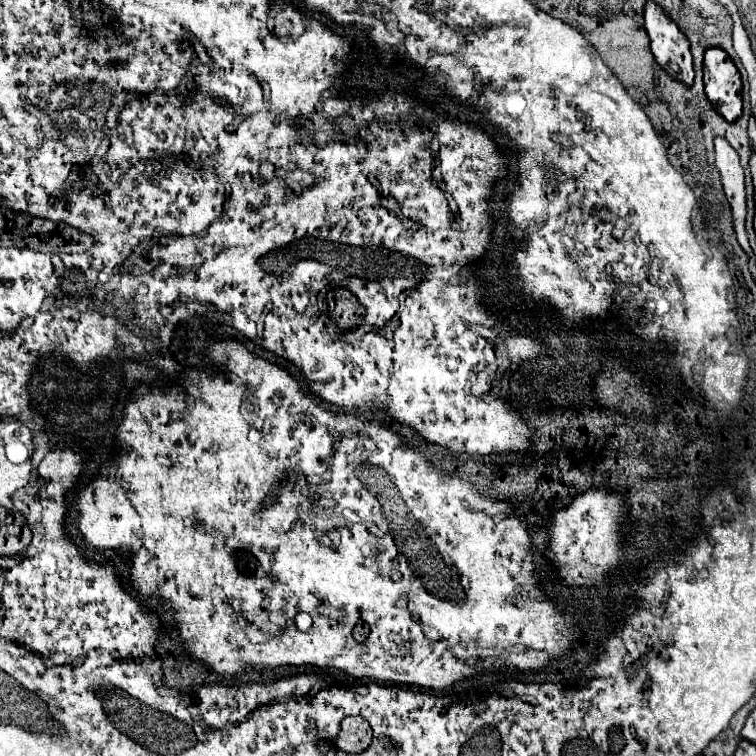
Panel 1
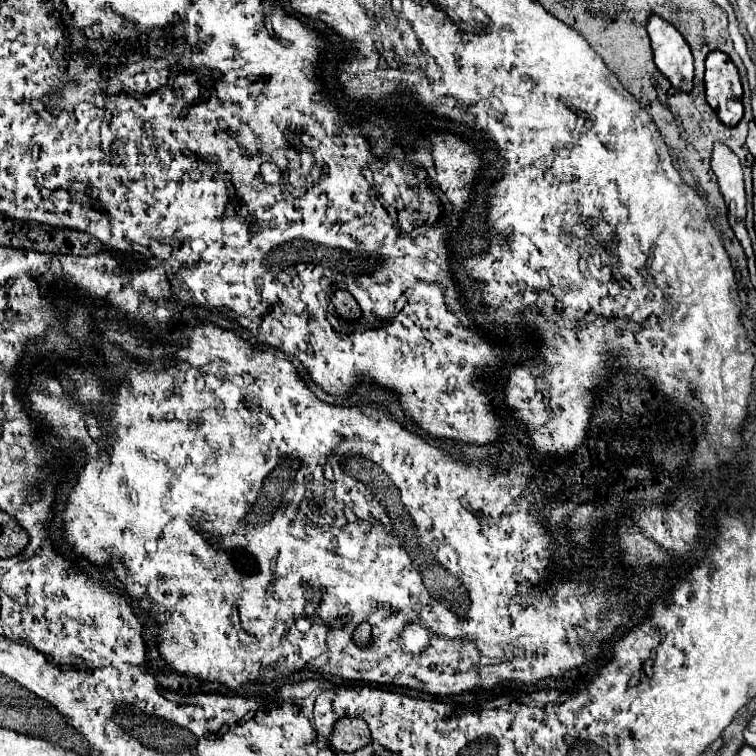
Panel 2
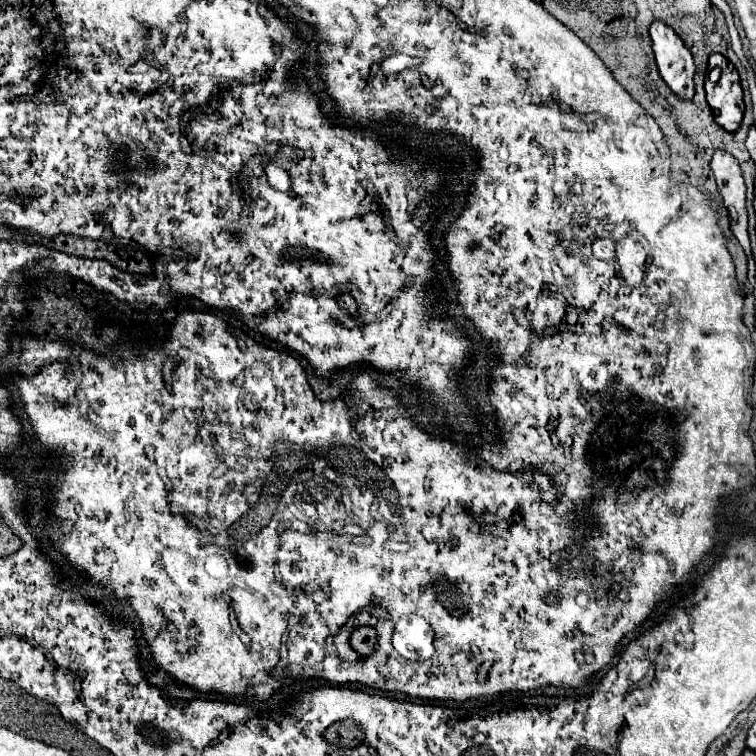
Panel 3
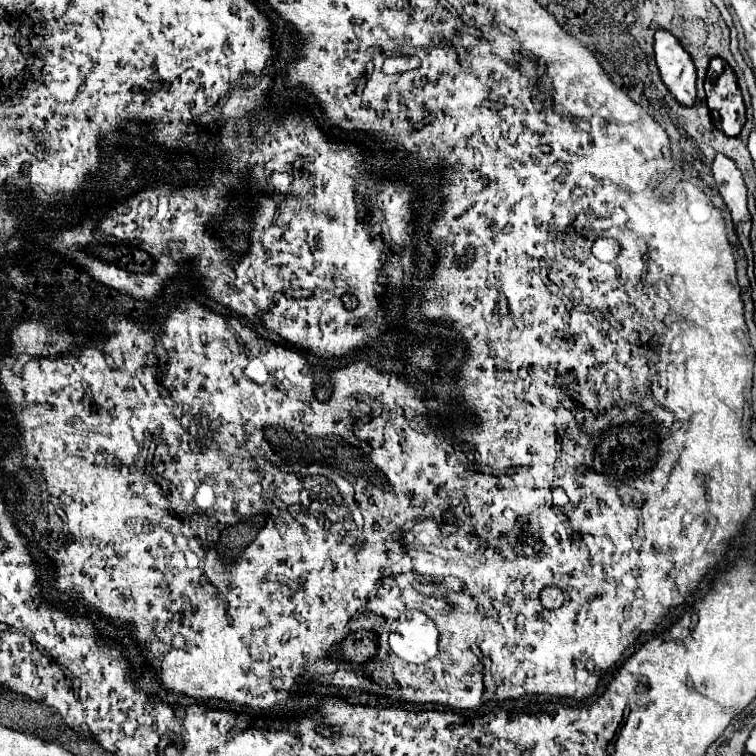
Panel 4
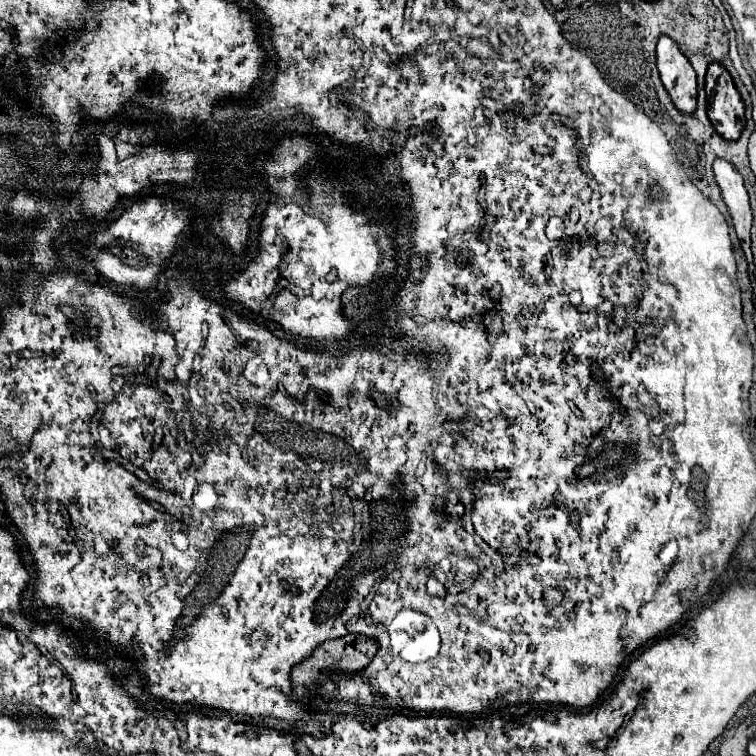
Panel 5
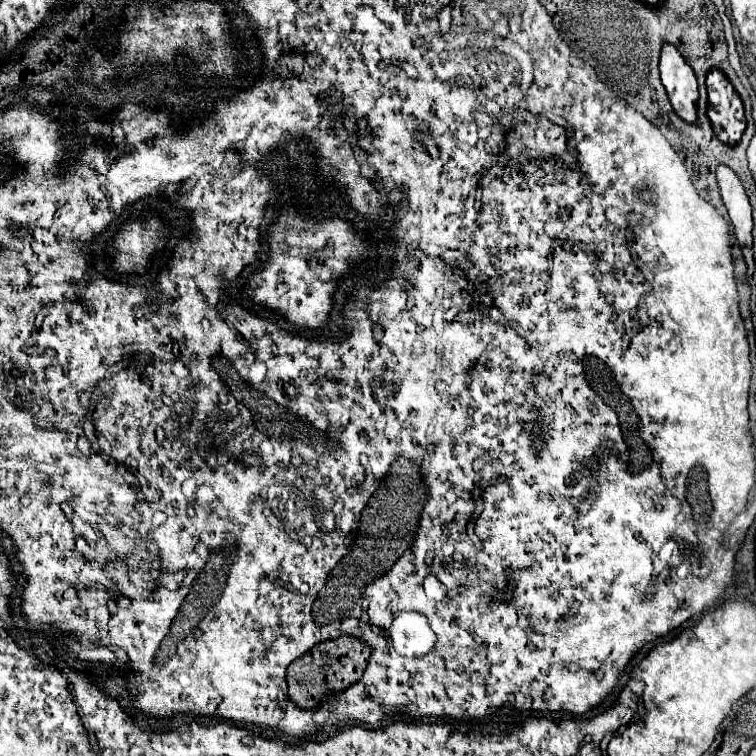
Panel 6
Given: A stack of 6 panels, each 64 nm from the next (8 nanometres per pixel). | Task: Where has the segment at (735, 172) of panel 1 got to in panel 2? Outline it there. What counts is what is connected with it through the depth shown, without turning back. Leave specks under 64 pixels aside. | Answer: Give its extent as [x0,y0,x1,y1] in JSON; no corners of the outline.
[712,142,750,244]

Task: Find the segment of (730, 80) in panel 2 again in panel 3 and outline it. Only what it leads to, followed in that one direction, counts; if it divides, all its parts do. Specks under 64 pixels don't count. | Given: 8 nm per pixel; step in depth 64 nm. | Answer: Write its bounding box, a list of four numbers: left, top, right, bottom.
[706,54,744,132]

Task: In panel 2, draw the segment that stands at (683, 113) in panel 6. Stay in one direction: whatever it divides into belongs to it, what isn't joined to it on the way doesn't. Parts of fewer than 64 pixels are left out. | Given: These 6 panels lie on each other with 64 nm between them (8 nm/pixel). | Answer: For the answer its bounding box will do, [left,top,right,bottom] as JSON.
[646,14,694,92]

